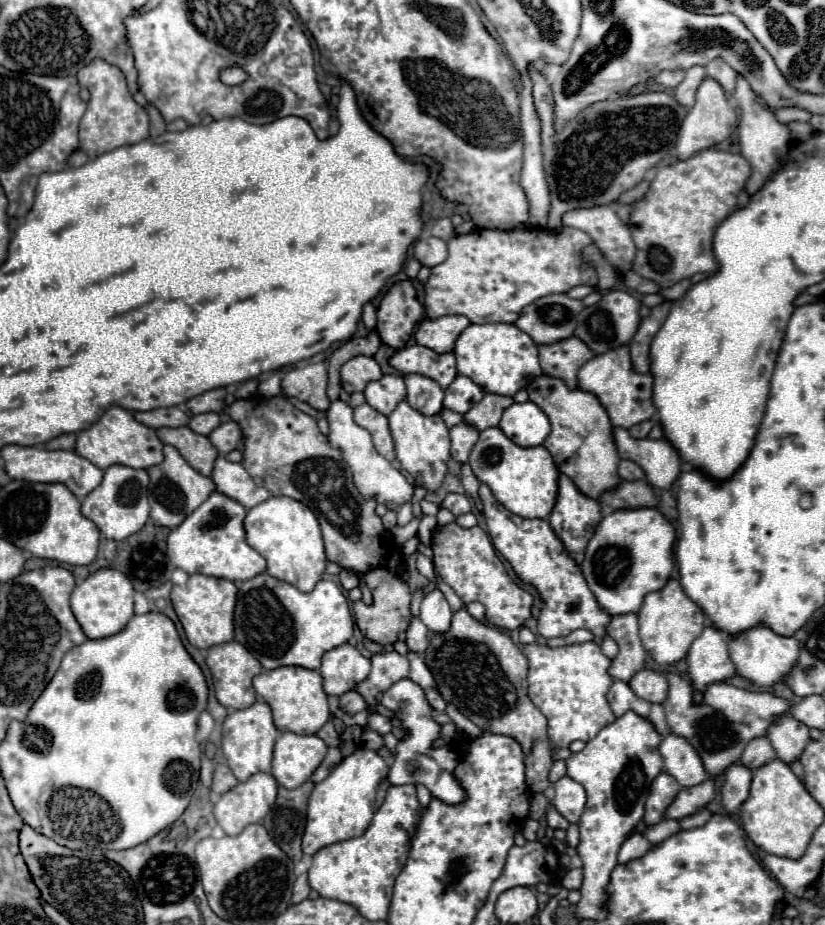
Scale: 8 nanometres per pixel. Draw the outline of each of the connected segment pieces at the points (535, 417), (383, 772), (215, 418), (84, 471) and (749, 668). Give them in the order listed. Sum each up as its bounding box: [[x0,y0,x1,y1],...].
[[499,402,551,446],[303,746,391,856],[189,414,221,436],[1,444,103,500],[729,626,799,686]]

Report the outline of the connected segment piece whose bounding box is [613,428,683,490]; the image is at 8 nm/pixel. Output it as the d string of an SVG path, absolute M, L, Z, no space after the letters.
M615 428L615 444L623 460L631 460L645 470L645 476L651 486L671 490L679 472L683 470L683 462L679 452L665 438L661 440L635 440L627 430Z

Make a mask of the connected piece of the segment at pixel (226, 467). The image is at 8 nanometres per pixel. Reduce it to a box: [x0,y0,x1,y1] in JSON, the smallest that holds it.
[211,456,271,510]

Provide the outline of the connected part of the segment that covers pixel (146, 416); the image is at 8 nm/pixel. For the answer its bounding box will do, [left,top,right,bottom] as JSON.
[135,406,189,428]

